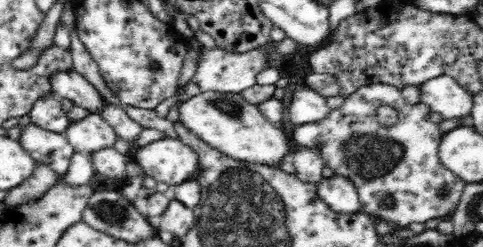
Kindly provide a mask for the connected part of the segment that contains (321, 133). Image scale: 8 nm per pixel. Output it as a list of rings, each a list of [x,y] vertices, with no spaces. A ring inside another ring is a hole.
[[[378,83],[362,86],[359,90],[356,90],[356,92],[346,97],[340,108],[331,109],[329,115],[325,116],[322,120],[303,125],[295,125],[293,127],[286,127],[290,135],[293,151],[302,150],[304,146],[315,148],[322,157],[323,163],[328,166],[328,168],[332,168],[333,174],[336,176],[343,176],[350,180],[358,191],[359,201],[361,202],[361,210],[364,213],[368,213],[373,218],[379,217],[382,220],[389,222],[395,228],[406,228],[412,223],[424,223],[427,220],[432,220],[432,218],[448,218],[452,213],[459,212],[461,196],[463,195],[463,190],[467,185],[467,182],[464,182],[464,180],[457,177],[453,172],[450,172],[450,170],[448,170],[445,166],[442,166],[437,154],[439,152],[440,139],[443,137],[444,132],[439,129],[438,123],[429,121],[429,112],[431,112],[431,110],[422,102],[418,102],[418,104],[408,104],[400,89],[396,89],[396,87],[391,85]],[[382,104],[388,104],[388,106],[392,106],[392,108],[397,110],[398,119],[390,127],[381,127],[378,124],[378,121],[376,121],[376,108]],[[387,196],[394,198],[394,205],[390,208],[382,208],[380,201]]]

